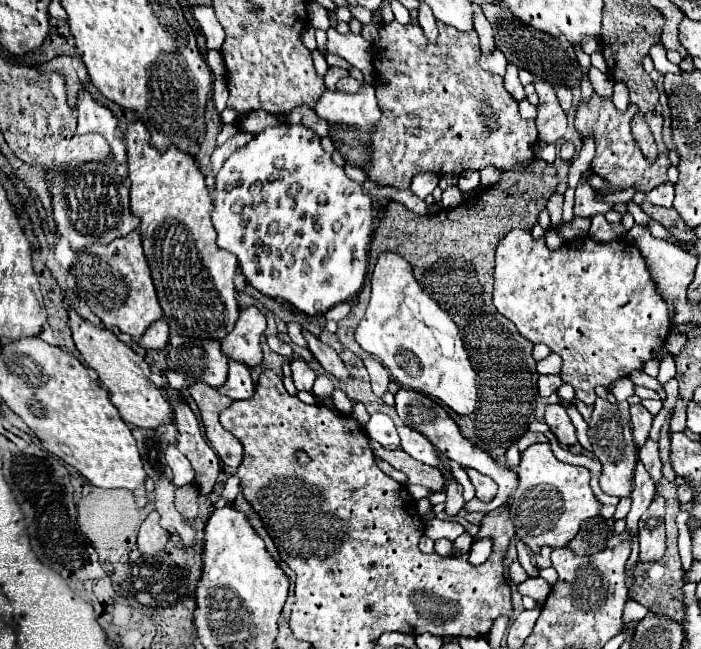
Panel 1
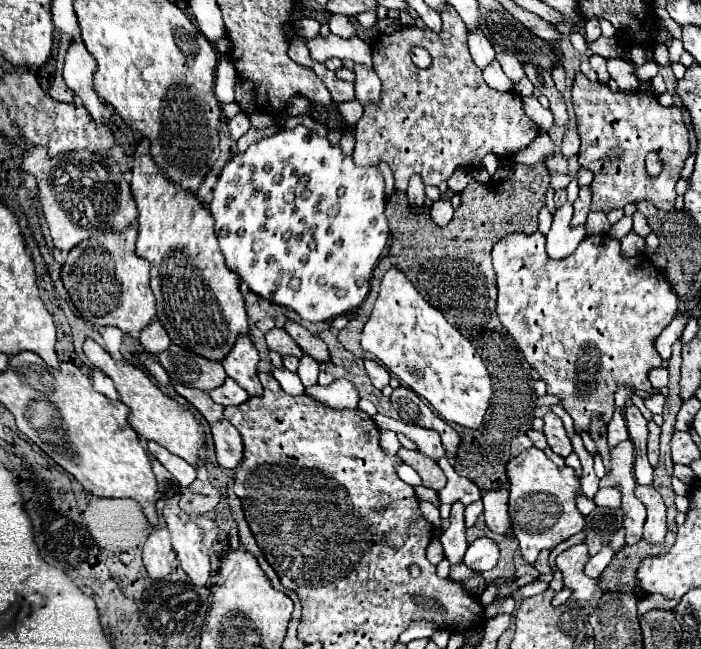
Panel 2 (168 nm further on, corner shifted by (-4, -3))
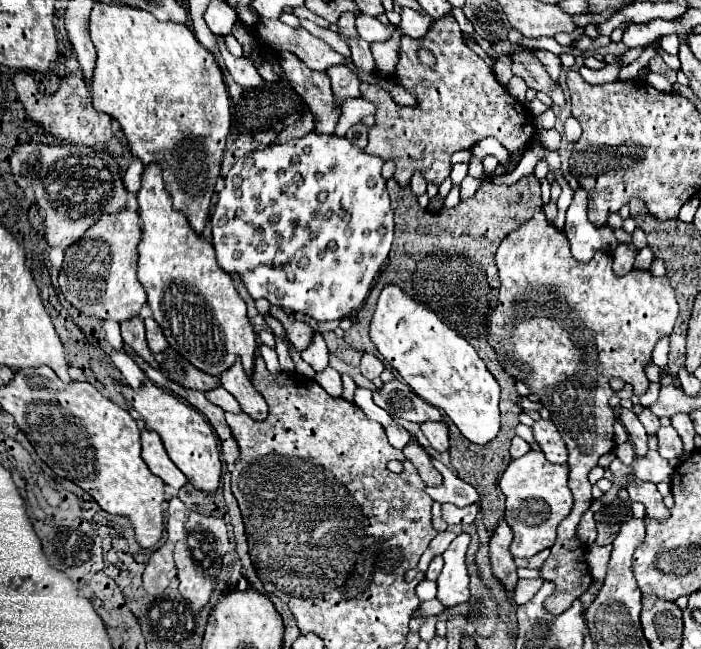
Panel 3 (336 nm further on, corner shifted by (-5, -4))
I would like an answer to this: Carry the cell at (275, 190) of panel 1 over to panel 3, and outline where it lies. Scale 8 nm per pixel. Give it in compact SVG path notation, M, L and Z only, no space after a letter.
M317 133L237 159L211 215L219 265L229 275L237 273L253 299L267 299L271 305L305 313L315 321L333 321L359 311L393 241L393 209L381 167L383 161L377 155L357 149L347 137Z

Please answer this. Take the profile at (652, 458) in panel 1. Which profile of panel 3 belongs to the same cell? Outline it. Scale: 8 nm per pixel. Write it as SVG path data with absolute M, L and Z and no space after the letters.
M643 411L639 413L639 421L643 423L643 427L647 429L647 435L649 435L649 449L651 451L657 451L659 449L659 443L657 443L657 429L661 427L659 423L659 417L655 417L651 411Z

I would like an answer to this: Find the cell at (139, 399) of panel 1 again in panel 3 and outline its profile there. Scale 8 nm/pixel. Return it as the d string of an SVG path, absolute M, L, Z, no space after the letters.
M145 381L139 389L133 389L123 383L117 383L117 387L121 389L121 395L129 403L129 407L143 417L145 429L155 431L161 437L167 455L187 475L187 479L205 493L213 493L219 487L221 479L221 459L219 459L217 437L211 425L205 421L205 417L195 407L179 401L171 393L165 393L151 381Z

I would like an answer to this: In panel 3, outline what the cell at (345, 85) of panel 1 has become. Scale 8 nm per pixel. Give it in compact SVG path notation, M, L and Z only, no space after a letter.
M289 51L281 53L281 65L291 87L307 101L309 109L315 113L313 131L319 134L334 134L341 109L331 91L329 75L305 67L305 63Z

